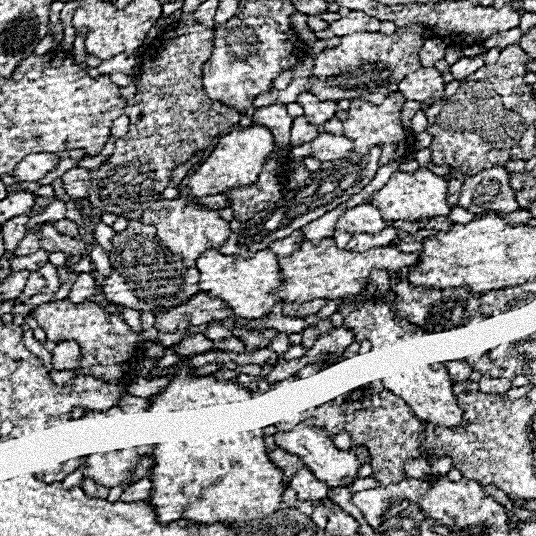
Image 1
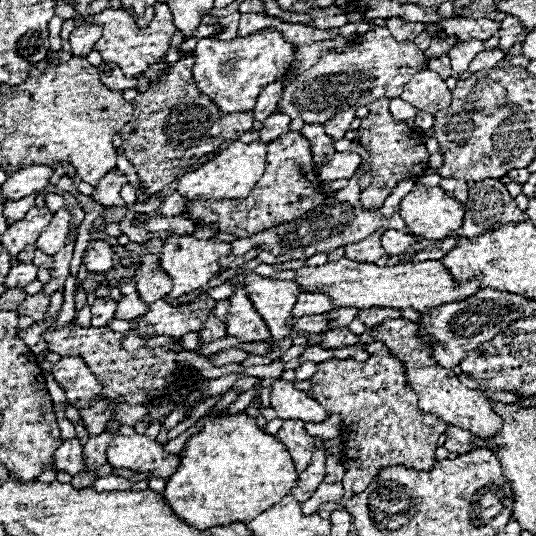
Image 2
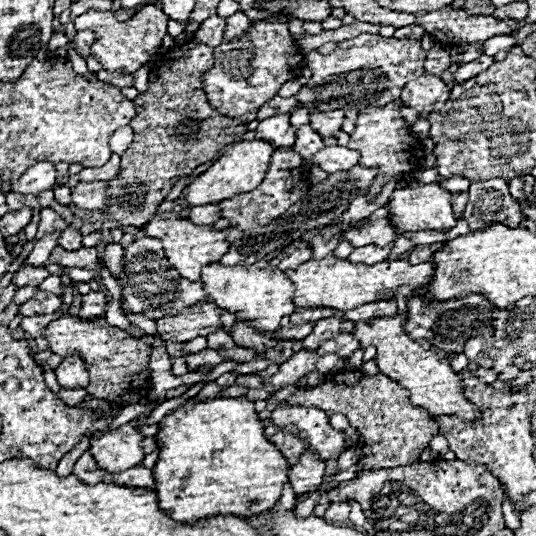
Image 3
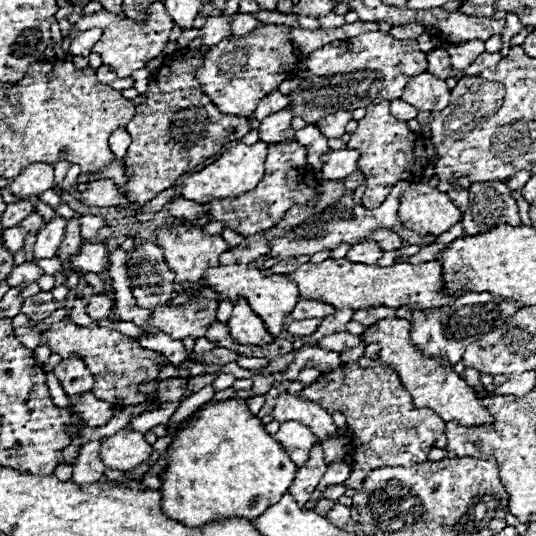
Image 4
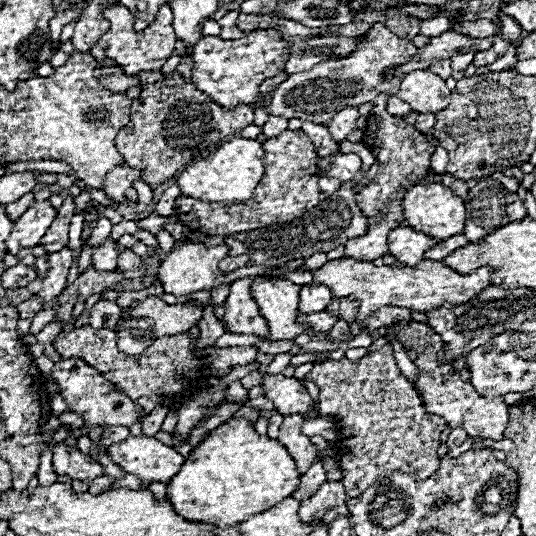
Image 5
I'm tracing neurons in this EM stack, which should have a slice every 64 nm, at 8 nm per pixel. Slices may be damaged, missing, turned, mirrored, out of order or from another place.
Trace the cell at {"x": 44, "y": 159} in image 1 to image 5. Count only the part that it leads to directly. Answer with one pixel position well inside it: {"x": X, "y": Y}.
{"x": 13, "y": 186}

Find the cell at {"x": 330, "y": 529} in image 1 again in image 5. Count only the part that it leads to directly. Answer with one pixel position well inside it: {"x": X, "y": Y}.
{"x": 340, "y": 531}

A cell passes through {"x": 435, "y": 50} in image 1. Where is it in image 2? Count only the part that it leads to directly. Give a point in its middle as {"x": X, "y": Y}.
{"x": 442, "y": 66}

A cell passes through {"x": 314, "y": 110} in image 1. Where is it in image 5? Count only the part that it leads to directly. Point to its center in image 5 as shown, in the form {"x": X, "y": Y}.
{"x": 340, "y": 127}

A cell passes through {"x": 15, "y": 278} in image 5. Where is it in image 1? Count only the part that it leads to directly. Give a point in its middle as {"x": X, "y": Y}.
{"x": 28, "y": 262}

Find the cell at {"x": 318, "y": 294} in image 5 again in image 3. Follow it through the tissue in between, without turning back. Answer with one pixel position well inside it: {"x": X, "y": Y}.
{"x": 302, "y": 315}

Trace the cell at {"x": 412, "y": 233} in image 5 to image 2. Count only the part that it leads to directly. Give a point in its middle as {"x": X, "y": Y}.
{"x": 394, "y": 242}

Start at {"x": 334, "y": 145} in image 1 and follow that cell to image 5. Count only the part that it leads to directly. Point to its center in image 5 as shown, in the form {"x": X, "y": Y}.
{"x": 344, "y": 167}

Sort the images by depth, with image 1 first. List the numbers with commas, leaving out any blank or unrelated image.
1, 3, 4, 2, 5

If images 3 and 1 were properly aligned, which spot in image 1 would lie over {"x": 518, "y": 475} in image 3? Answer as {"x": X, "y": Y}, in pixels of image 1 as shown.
{"x": 524, "y": 492}

